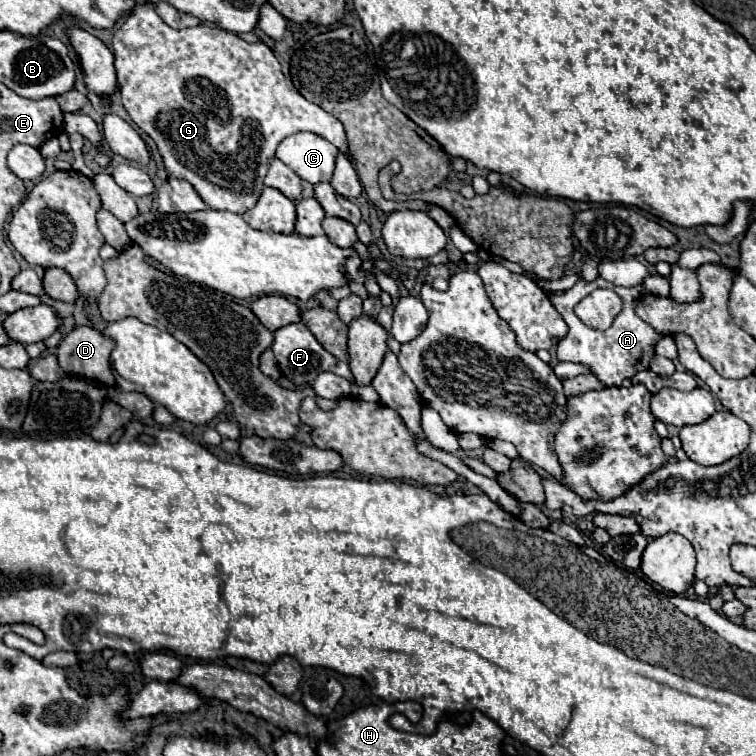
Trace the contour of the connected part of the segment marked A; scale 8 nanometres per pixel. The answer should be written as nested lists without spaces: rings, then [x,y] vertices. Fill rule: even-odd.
[[[583,278],[577,280],[577,284],[569,290],[565,290],[563,294],[555,294],[549,296],[549,300],[553,302],[553,306],[557,308],[557,312],[563,316],[563,320],[569,326],[569,332],[565,334],[565,338],[559,342],[557,346],[557,358],[561,362],[579,362],[591,368],[591,372],[605,384],[605,386],[621,386],[621,382],[625,378],[633,378],[635,372],[649,368],[649,360],[655,354],[653,346],[655,342],[661,338],[661,334],[657,334],[649,324],[645,324],[633,310],[633,300],[637,296],[645,294],[643,286],[635,286],[635,288],[621,288],[621,286],[613,286],[611,282],[605,282],[603,278],[597,278],[595,282],[585,282]],[[597,288],[607,288],[613,290],[615,294],[621,296],[623,300],[623,308],[621,312],[615,316],[613,324],[607,330],[595,330],[585,326],[579,316],[573,312],[573,308],[593,290]]]

